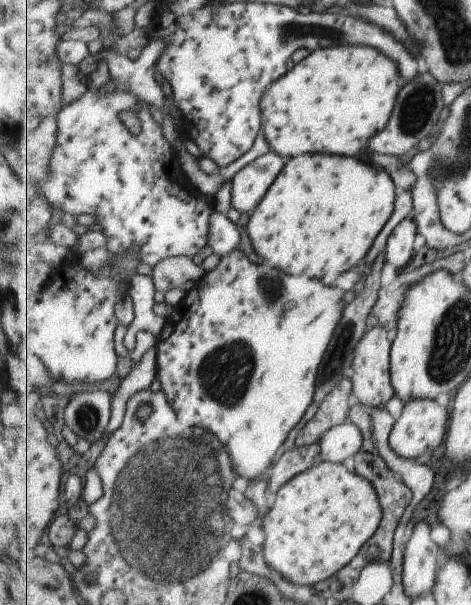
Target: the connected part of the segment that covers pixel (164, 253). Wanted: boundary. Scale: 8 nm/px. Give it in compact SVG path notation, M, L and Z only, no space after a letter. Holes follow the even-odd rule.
M88 90L83 95L73 102L71 105L64 107L58 114L59 122L59 135L57 138L56 148L51 158L51 174L49 178L44 182L38 184L40 188L41 203L49 204L55 211L58 212L60 217L71 218L78 214L94 214L97 216L96 229L100 229L101 232L107 237L106 248L110 249L110 252L116 257L120 255L126 255L127 251L133 245L140 247L139 250L139 264L140 266L156 266L161 263L165 258L186 255L189 257L196 256L208 242L209 224L211 210L210 203L204 202L204 196L200 191L196 190L189 181L185 178L185 174L182 171L180 165L180 158L177 152L173 149L172 145L168 143L168 140L164 138L164 132L162 128L156 124L152 112L146 108L140 106L139 98L128 91L120 91L110 95L109 93L102 93L101 90ZM124 114L134 114L134 118L137 120L140 131L132 132L126 124L124 124Z

